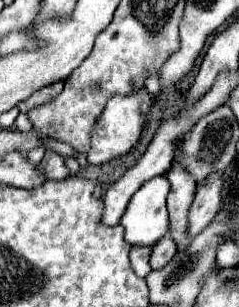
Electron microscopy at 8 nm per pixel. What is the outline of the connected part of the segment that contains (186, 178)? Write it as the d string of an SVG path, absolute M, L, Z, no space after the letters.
M173 163L167 179L171 183L171 191L167 197L169 235L175 239L177 247L183 249L191 241L187 235L187 211L195 197L195 183L179 163Z

